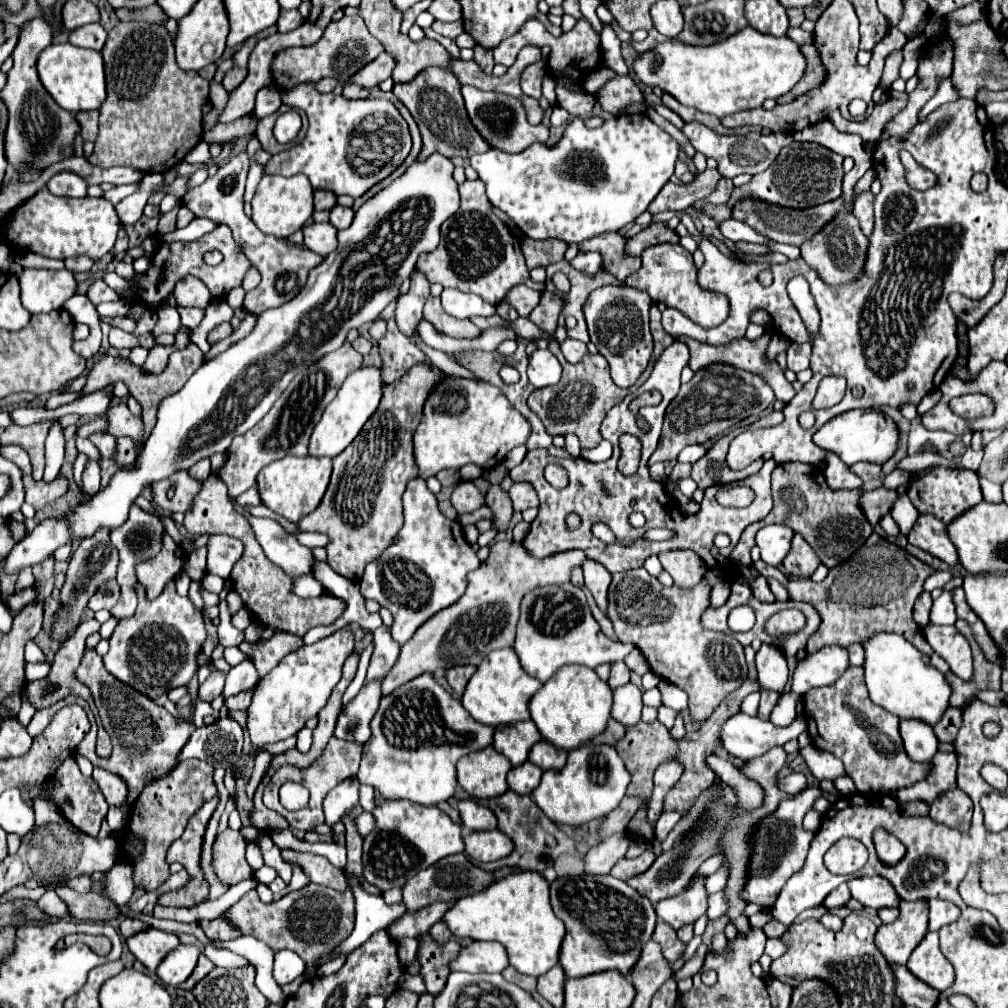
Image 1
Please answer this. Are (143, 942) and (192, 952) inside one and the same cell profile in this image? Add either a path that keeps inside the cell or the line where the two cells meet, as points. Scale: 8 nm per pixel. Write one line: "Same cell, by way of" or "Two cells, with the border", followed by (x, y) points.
Two cells, with the border (154, 975), (160, 963), (163, 962), (164, 957), (170, 951), (176, 950), (176, 947), (179, 947), (181, 944)

